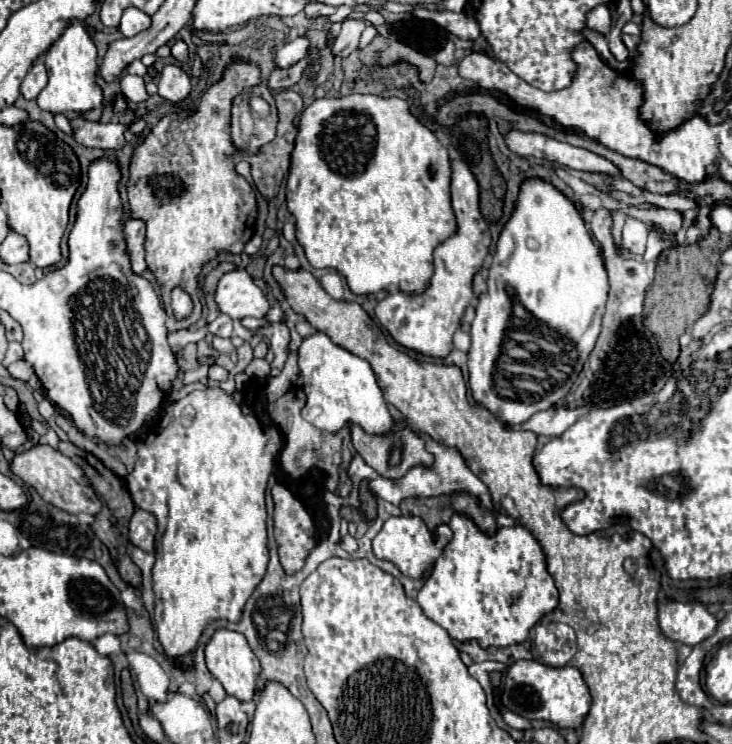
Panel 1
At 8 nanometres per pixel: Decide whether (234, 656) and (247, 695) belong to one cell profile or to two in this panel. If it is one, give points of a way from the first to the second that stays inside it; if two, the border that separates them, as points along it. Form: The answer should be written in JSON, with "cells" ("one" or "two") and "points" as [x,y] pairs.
{"cells":"one","points":[[250,682]]}

